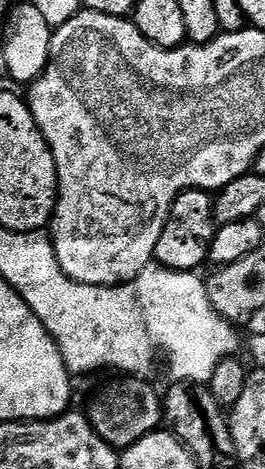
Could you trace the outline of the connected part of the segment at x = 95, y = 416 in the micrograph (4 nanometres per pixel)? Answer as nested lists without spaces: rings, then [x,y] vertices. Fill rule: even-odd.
[[[114,378],[107,388],[102,388],[90,404],[90,425],[115,450],[131,448],[140,438],[159,431],[164,424],[164,400],[146,378]]]

